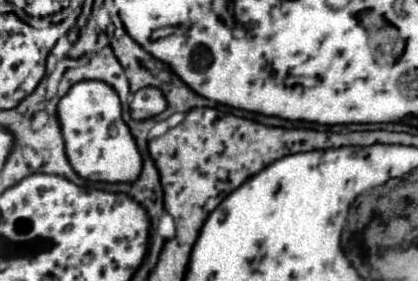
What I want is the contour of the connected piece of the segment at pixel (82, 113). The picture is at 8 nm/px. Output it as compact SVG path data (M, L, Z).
M97 80L78 83L73 92L59 100L59 126L65 138L67 158L81 178L93 182L133 182L141 174L143 159L129 126L121 118L121 102L117 92Z

